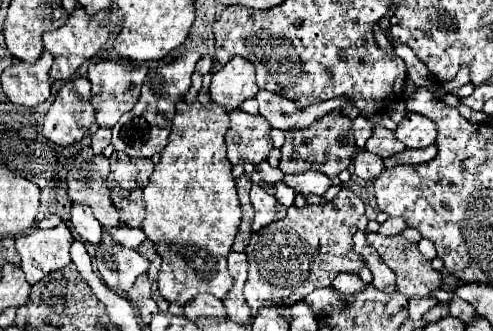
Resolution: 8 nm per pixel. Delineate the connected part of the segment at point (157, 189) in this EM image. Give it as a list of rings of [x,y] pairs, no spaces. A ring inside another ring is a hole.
[[[178,102],[170,142],[162,150],[162,160],[156,164],[154,174],[144,186],[146,218],[142,222],[142,230],[146,238],[154,242],[156,252],[162,258],[158,290],[168,302],[180,306],[188,306],[196,298],[196,294],[202,292],[214,294],[216,298],[224,300],[228,290],[234,286],[232,276],[226,268],[226,256],[232,252],[232,244],[240,228],[240,202],[236,196],[236,182],[230,174],[232,164],[226,158],[224,136],[228,126],[228,112],[214,102],[208,106],[200,106],[198,102],[194,102],[192,106],[186,102]]]

